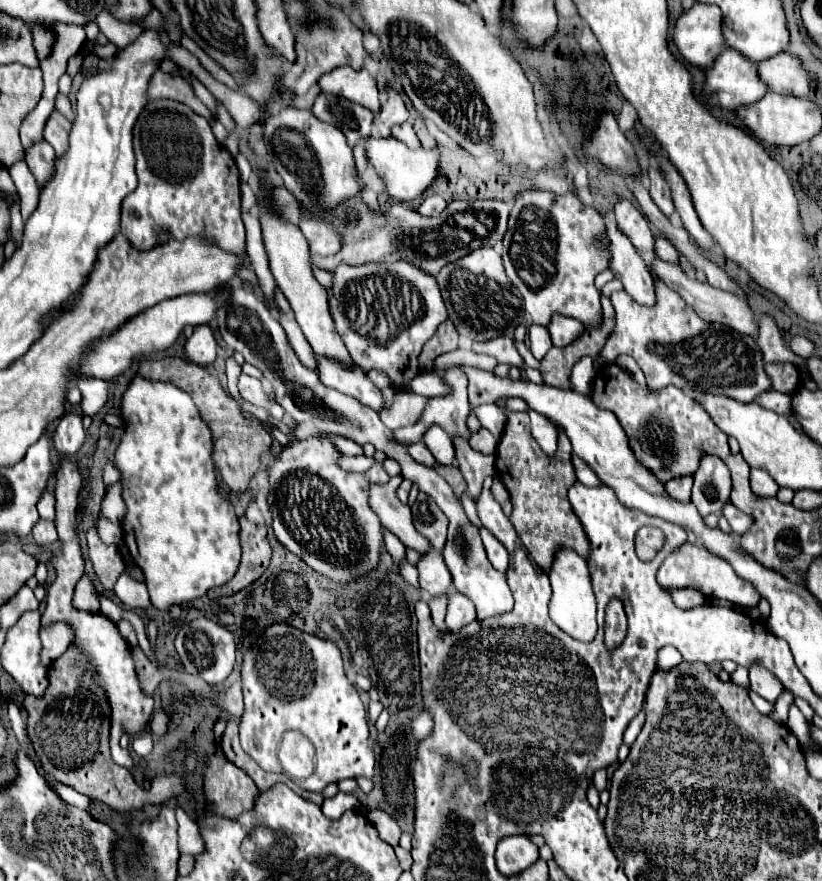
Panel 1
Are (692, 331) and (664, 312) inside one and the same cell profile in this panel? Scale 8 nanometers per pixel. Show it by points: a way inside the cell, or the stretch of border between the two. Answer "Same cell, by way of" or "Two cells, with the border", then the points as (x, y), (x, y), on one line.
Same cell, by way of (691, 332)

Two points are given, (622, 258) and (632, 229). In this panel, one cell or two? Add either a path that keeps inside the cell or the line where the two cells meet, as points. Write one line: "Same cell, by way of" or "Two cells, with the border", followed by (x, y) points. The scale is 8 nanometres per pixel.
Two cells, with the border (615, 221), (618, 232), (625, 235), (632, 243), (632, 246), (638, 251), (638, 254), (644, 259), (644, 262), (647, 263)

